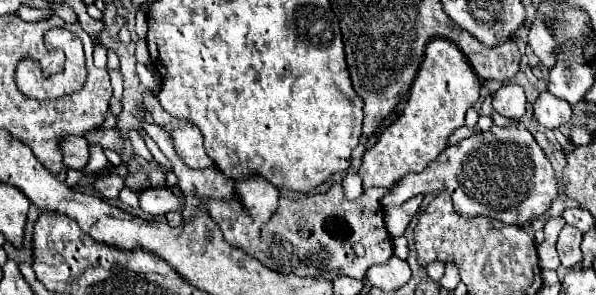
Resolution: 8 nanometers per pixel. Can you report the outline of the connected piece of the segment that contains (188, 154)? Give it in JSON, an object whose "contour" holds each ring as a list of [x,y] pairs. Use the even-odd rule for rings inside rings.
{"contour":[[[163,110],[155,112],[153,120],[157,122],[157,126],[161,126],[163,130],[167,130],[171,134],[171,138],[175,142],[175,150],[187,166],[193,169],[205,169],[213,166],[211,158],[207,156],[205,148],[203,148],[203,136],[195,126],[191,126],[185,120],[181,122],[177,118],[171,118]]]}

